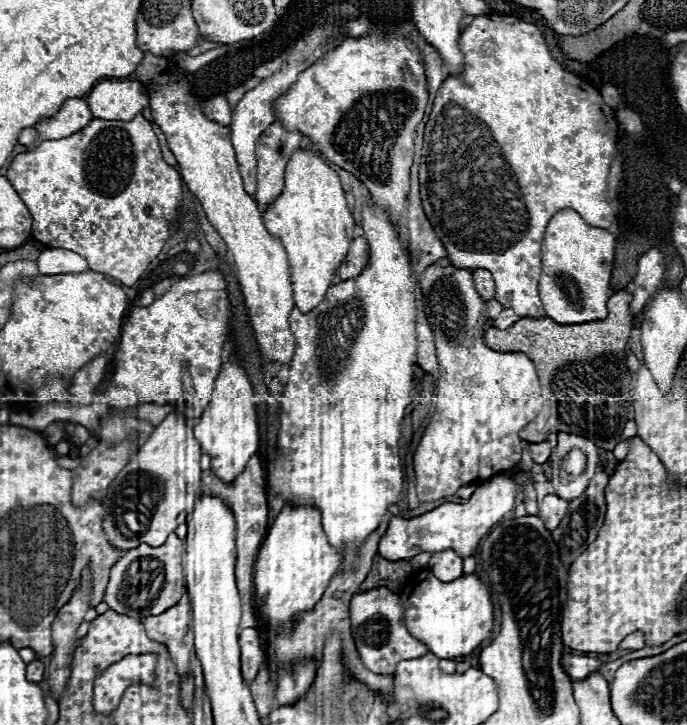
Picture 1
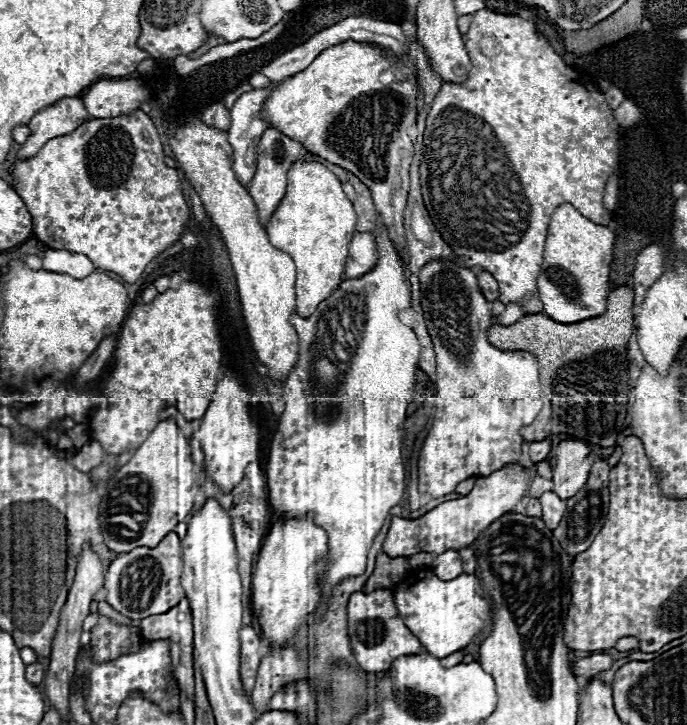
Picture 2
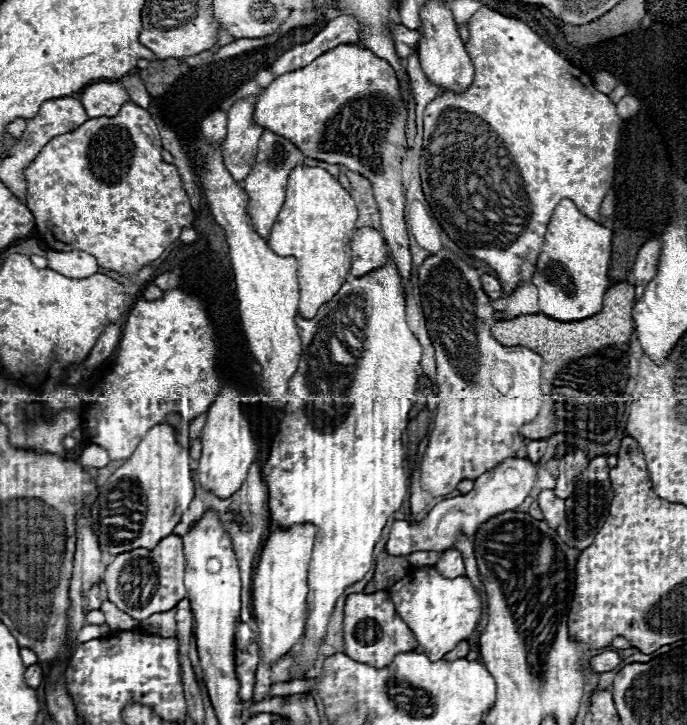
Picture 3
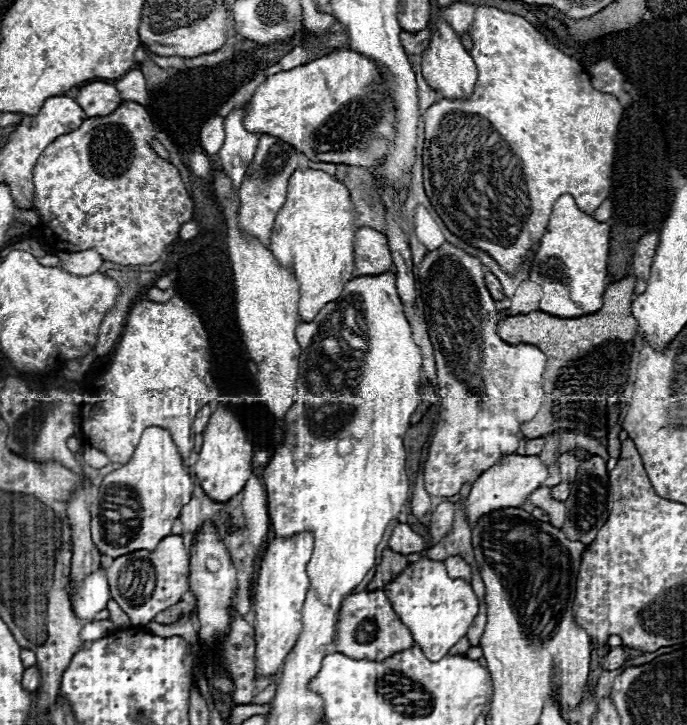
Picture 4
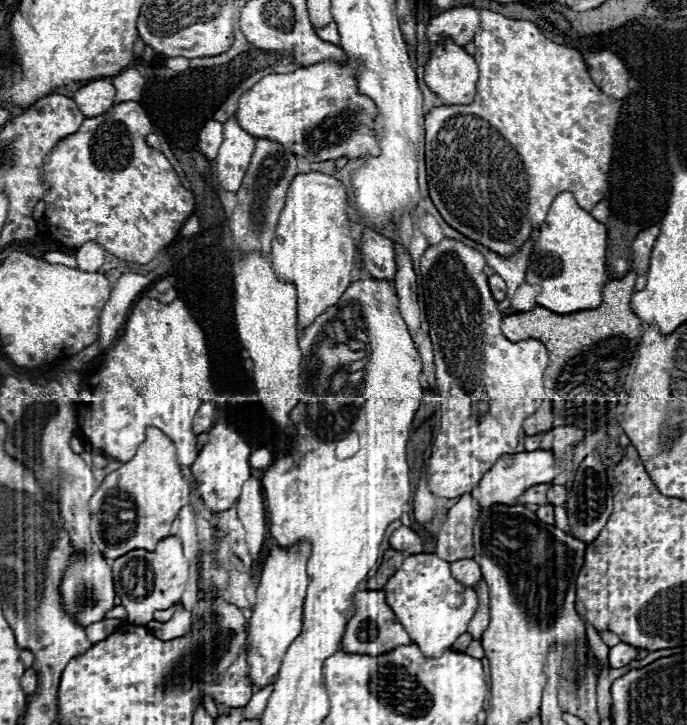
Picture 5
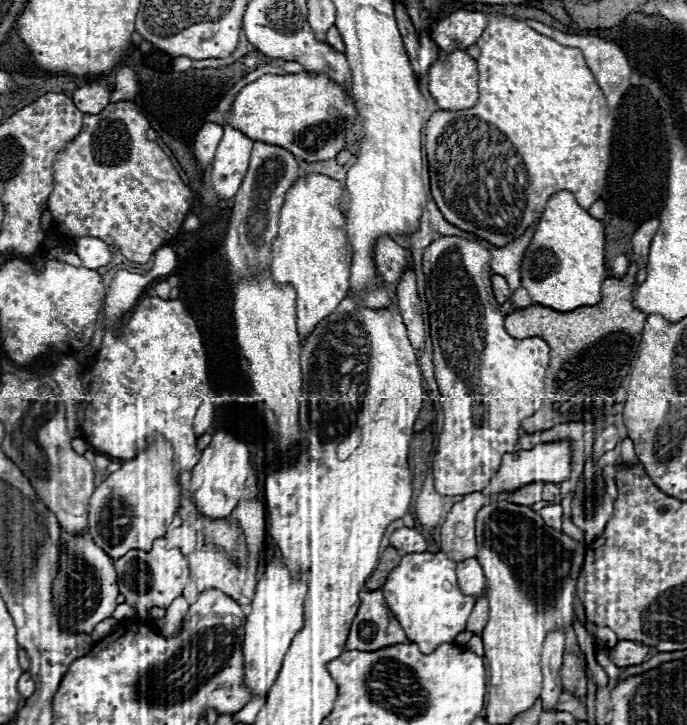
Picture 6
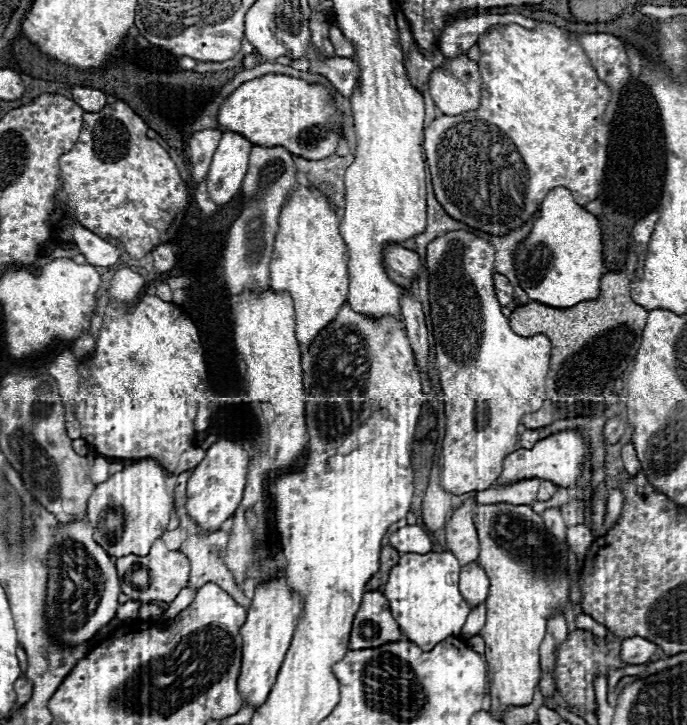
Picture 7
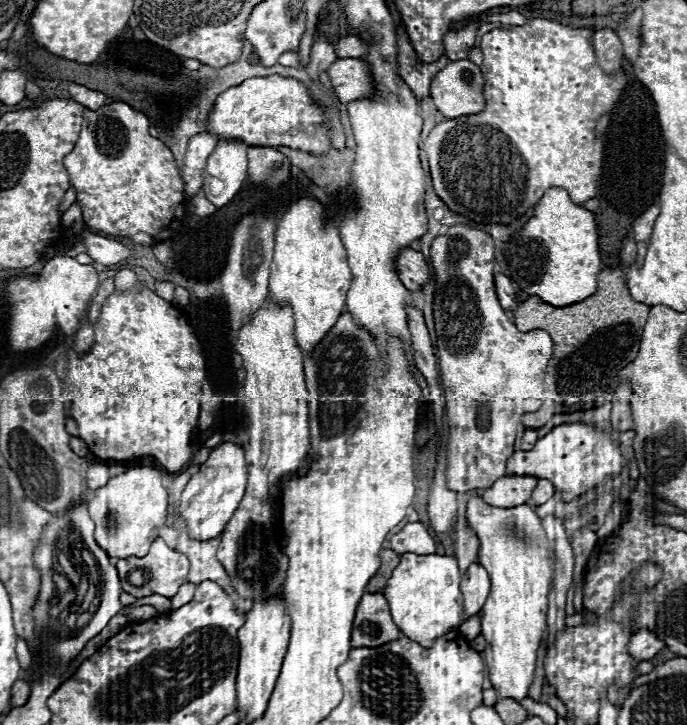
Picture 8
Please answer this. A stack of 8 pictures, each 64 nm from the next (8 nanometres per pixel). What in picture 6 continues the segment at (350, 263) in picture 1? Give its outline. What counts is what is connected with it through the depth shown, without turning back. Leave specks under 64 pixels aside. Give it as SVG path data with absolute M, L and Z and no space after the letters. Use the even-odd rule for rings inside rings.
M380 238L374 250L376 270L388 284L398 284L402 274L412 268L412 254L398 246L392 238Z

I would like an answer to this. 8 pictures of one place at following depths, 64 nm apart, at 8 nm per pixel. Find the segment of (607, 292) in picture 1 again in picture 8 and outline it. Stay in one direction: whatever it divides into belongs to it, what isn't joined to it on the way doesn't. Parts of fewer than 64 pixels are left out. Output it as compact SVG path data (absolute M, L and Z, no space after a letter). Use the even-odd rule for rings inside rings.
M548 188L534 206L532 218L504 246L504 258L514 282L540 282L518 284L526 294L540 296L552 306L582 302L596 292L596 274L602 270L594 214L574 204L564 188Z

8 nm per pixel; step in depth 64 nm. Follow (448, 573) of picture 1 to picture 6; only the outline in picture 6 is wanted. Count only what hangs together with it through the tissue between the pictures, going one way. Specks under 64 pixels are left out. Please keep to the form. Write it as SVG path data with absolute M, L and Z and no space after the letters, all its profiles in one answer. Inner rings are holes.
M476 558L458 562L456 574L458 574L458 586L460 586L460 590L462 590L466 596L480 598L480 596L484 594L486 578L484 578L484 572L482 572L480 564L476 562Z

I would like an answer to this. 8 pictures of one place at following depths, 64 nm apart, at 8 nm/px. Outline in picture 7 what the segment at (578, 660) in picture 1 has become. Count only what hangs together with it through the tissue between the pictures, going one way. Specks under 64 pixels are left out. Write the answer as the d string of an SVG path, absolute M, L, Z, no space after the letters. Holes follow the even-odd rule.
M634 636L634 638L626 638L622 642L622 648L620 648L620 656L626 664L642 664L642 662L648 662L652 658L652 654L656 652L656 644L642 638L642 636Z

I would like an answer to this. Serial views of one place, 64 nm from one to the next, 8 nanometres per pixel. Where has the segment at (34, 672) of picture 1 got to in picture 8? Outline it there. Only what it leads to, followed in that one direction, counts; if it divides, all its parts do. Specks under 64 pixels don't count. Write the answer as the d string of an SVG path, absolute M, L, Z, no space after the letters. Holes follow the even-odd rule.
M18 680L12 686L12 708L24 706L28 702L28 696L30 696L30 684L24 680Z

